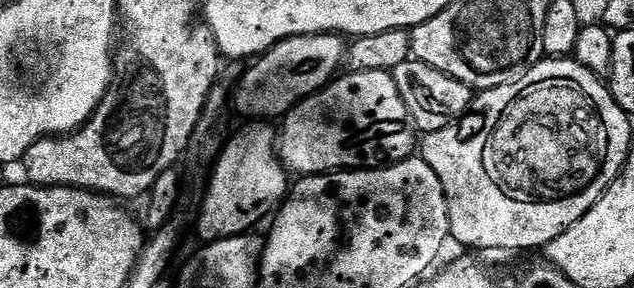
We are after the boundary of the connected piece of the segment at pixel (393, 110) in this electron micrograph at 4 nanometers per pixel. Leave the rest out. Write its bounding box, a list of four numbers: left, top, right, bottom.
[279,71,419,175]

